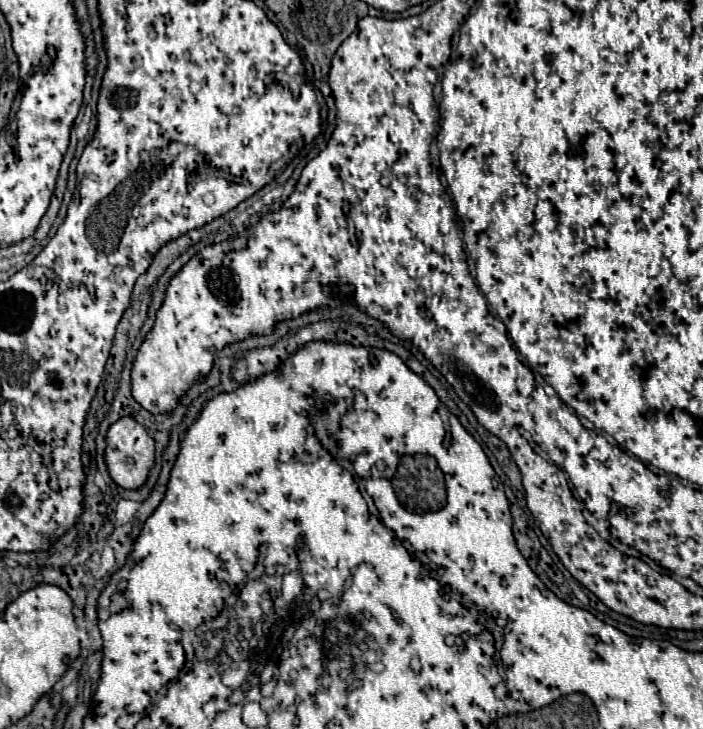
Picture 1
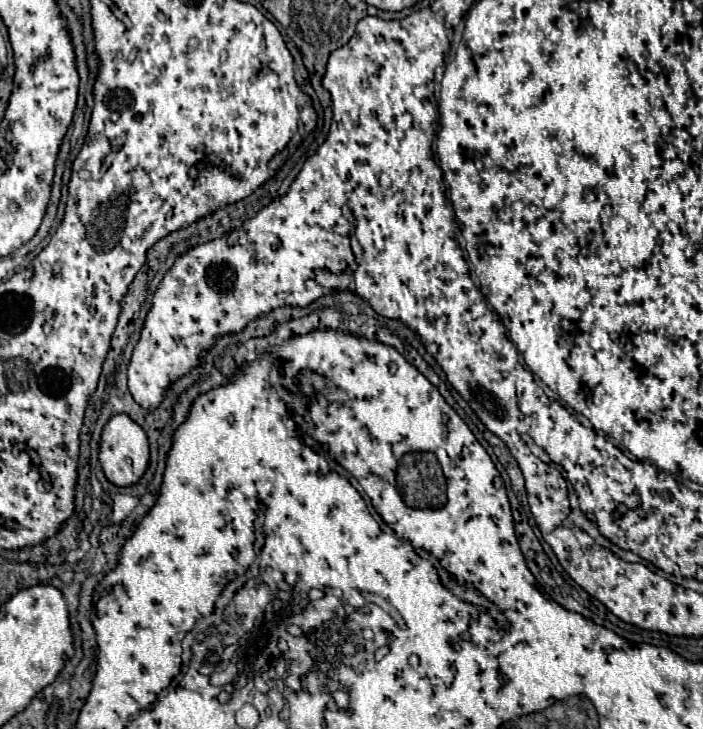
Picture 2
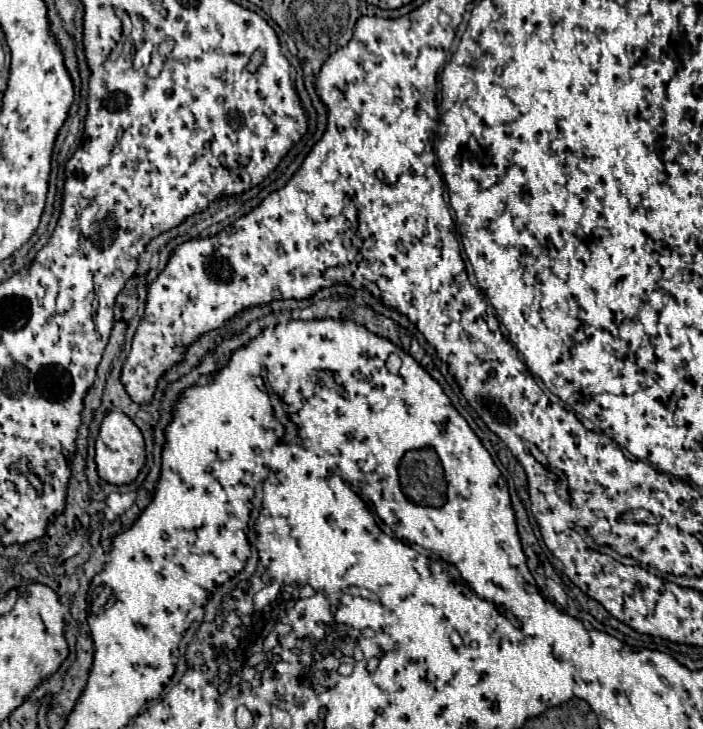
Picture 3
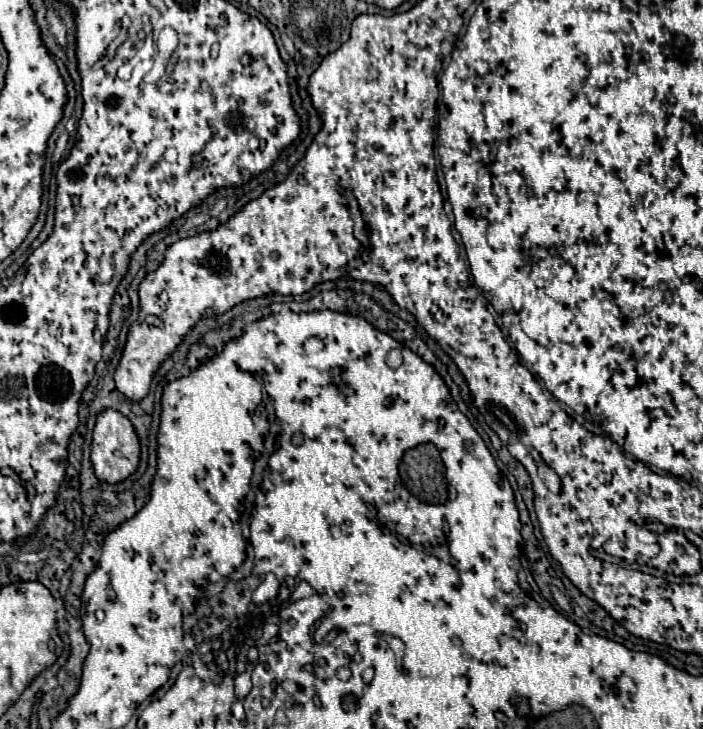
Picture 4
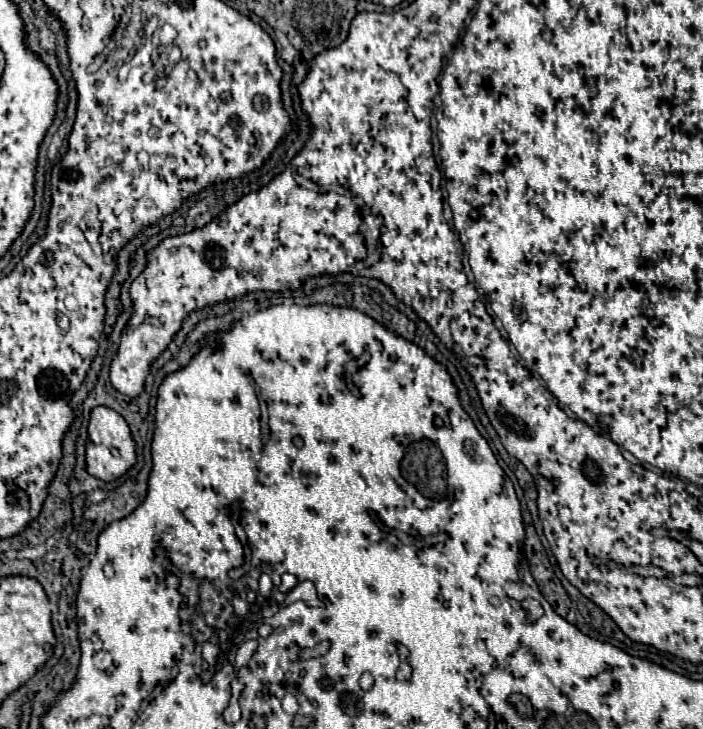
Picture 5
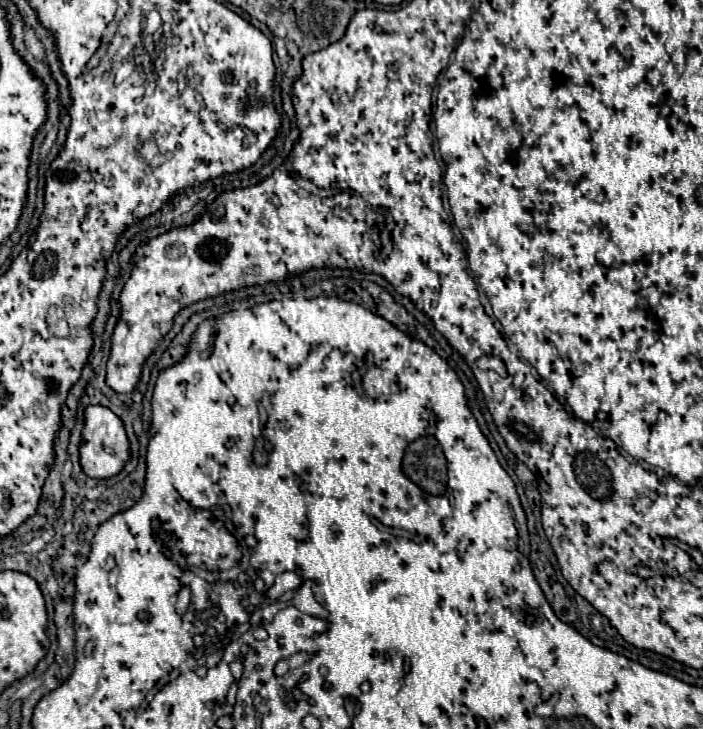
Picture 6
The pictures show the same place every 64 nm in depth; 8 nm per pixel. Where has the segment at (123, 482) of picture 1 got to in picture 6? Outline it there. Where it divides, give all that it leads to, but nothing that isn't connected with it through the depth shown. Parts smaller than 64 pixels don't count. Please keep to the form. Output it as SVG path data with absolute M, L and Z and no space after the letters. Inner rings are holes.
M88 406L84 412L84 432L80 446L80 464L90 478L112 478L130 460L130 442L122 420L106 406Z

